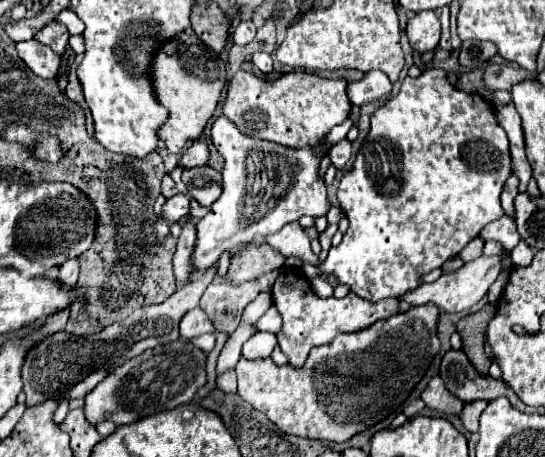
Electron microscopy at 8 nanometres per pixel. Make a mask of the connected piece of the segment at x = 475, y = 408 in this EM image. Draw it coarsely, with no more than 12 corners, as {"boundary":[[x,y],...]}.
{"boundary":[[472,401],[462,409],[460,421],[470,433],[478,431],[478,417],[488,405]]}

